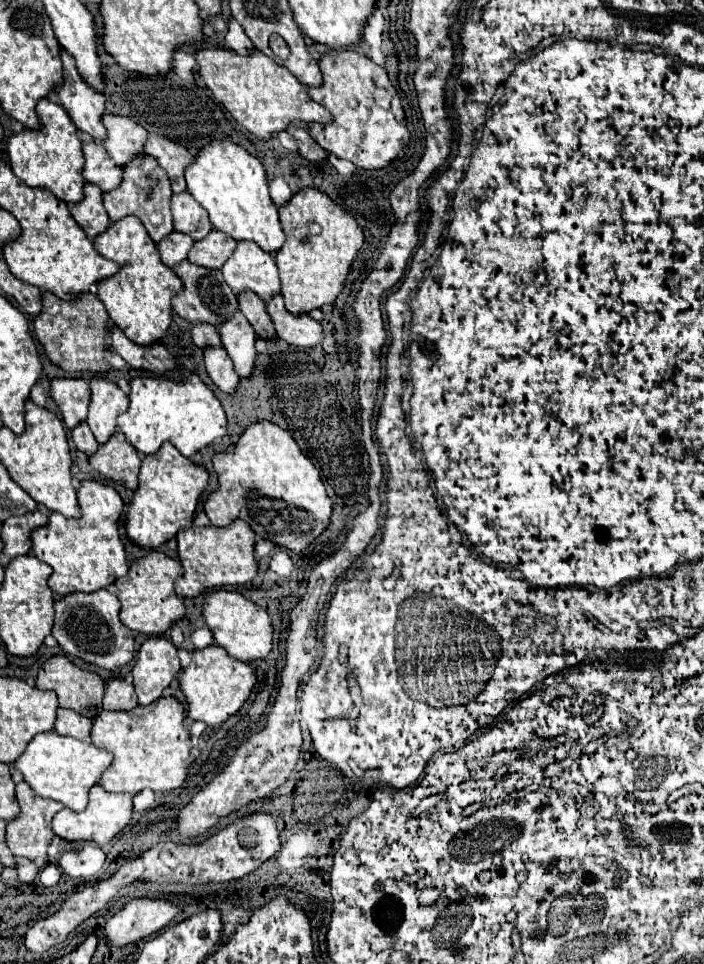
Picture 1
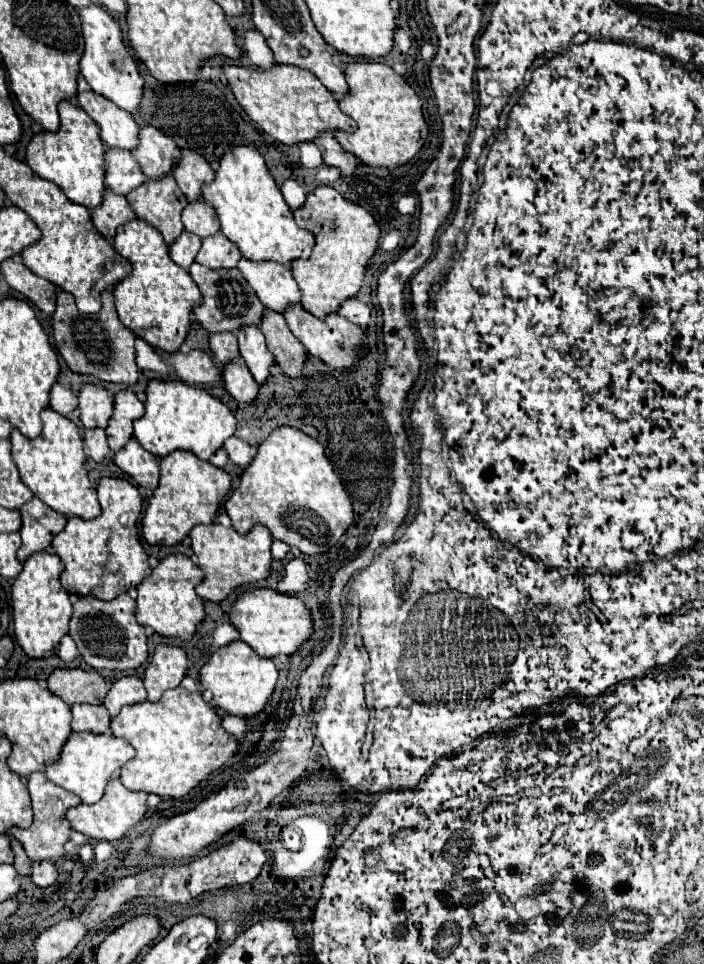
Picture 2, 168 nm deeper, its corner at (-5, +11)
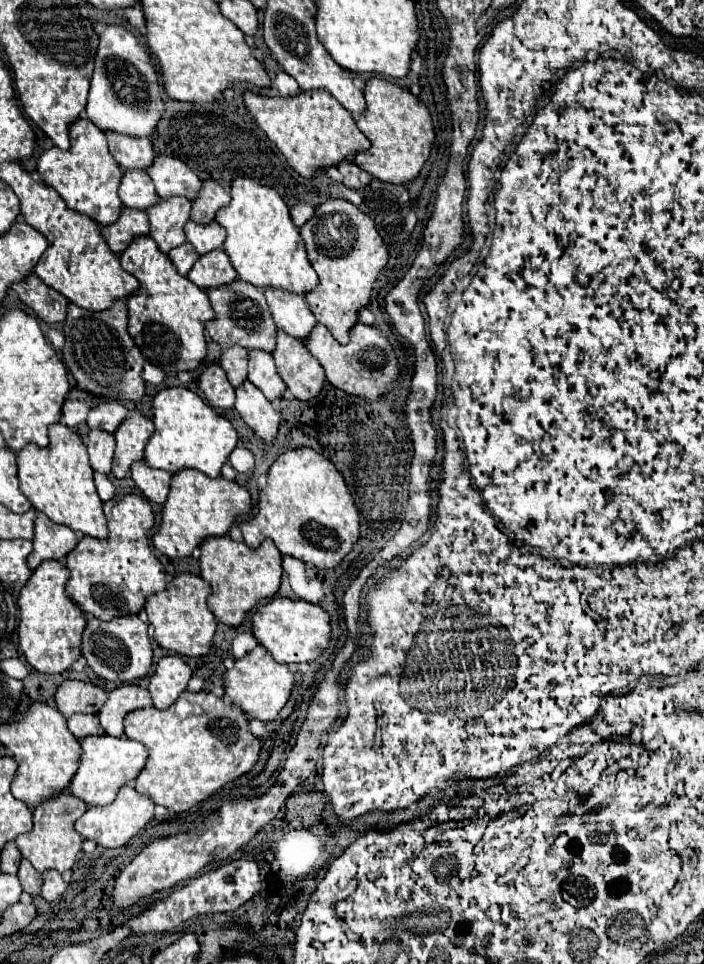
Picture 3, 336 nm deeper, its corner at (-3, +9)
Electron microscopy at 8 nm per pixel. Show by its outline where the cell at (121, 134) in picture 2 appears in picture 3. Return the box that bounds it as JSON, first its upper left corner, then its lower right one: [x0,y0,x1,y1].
[106,131,154,169]

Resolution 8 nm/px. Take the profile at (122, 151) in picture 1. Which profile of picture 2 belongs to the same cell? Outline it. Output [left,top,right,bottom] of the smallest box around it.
[132,125,180,179]

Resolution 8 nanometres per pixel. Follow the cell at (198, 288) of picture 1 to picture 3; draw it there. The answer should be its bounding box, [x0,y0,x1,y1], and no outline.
[206,279,276,351]

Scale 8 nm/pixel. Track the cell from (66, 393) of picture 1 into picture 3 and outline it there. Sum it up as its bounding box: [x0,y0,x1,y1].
[86,401,128,433]

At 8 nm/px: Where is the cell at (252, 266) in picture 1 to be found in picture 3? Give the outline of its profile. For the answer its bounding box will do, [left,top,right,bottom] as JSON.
[262,287,318,341]

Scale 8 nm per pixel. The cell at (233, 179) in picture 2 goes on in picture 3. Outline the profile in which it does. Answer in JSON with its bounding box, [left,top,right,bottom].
[216,177,318,295]

